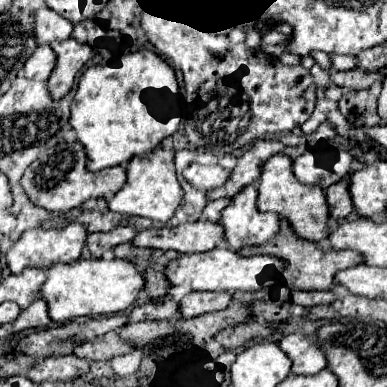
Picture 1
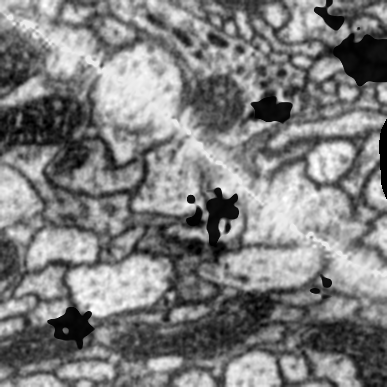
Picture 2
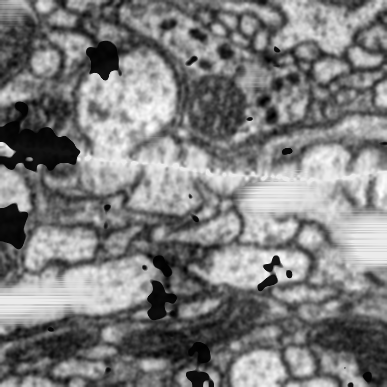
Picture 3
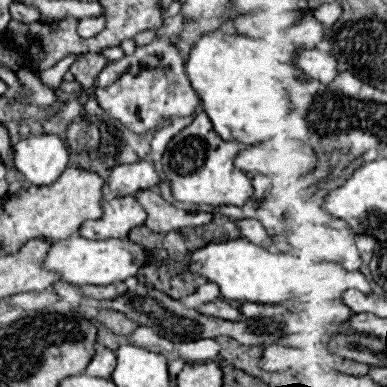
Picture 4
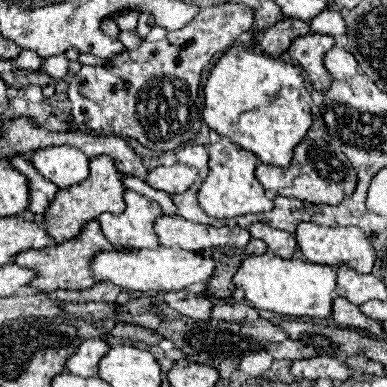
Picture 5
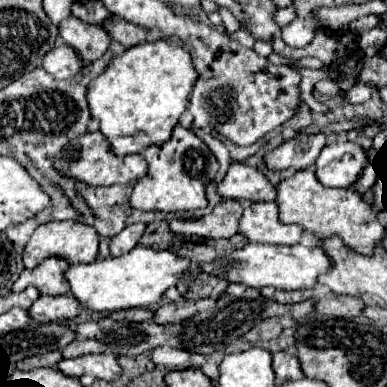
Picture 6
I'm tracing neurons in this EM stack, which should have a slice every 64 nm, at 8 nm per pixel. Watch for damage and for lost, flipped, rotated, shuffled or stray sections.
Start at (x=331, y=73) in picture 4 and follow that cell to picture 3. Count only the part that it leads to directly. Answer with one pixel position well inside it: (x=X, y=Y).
(x=46, y=62)

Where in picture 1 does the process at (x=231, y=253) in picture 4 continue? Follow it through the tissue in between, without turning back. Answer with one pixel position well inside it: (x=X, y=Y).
(x=90, y=288)

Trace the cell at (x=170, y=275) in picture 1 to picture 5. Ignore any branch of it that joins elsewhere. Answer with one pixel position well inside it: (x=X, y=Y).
(x=164, y=269)

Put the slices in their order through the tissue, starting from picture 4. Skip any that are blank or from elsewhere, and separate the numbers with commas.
4, 6, 2, 3, 5, 1

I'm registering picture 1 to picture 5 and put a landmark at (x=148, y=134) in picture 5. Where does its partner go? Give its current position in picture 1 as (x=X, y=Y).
(x=238, y=134)

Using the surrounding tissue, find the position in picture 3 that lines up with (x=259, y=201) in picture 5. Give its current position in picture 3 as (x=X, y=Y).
(x=133, y=201)

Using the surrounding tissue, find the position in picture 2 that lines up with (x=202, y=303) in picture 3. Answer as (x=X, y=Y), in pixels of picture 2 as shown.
(x=201, y=305)

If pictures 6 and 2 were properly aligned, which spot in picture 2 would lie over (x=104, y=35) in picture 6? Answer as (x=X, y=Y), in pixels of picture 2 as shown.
(x=99, y=33)

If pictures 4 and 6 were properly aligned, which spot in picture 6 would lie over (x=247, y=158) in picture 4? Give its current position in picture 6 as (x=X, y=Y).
(x=139, y=164)

